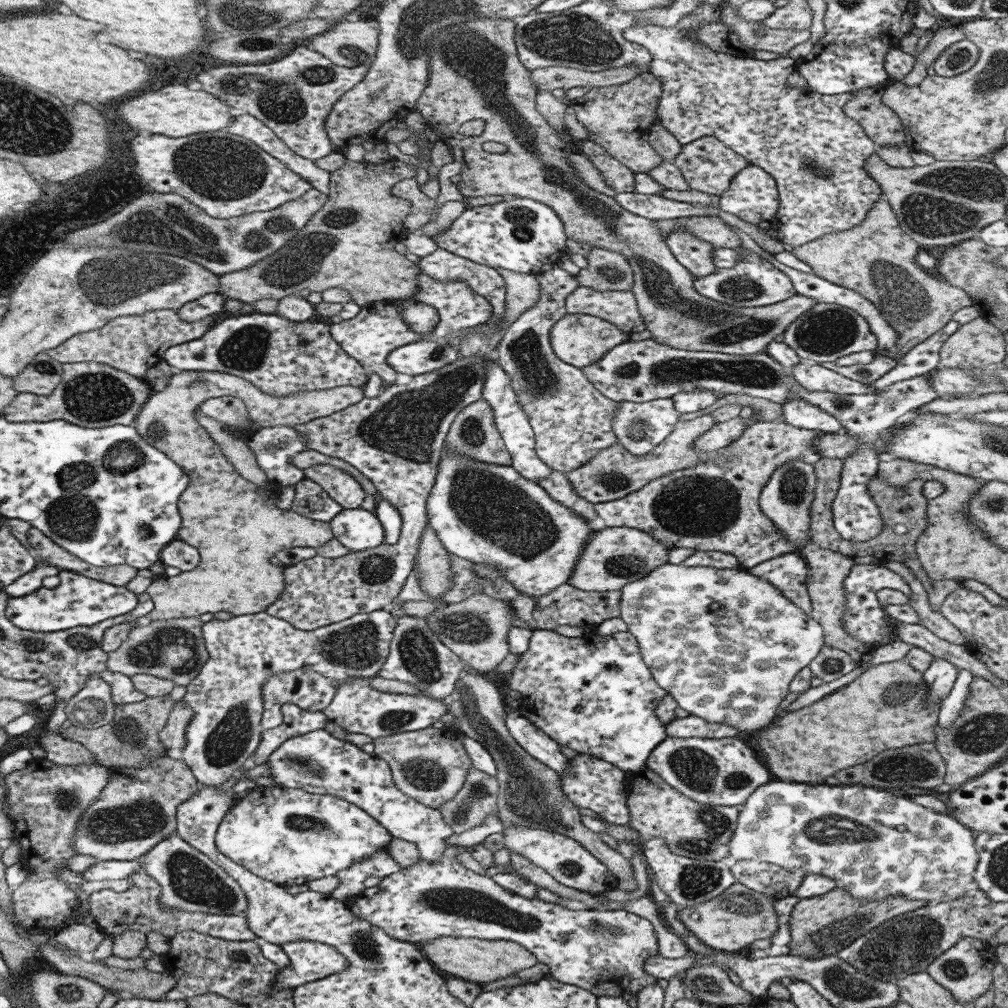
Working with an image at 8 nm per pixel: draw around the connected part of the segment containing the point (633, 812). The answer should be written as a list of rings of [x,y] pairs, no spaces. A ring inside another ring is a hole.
[[[644,765],[637,771],[626,771],[625,780],[629,780],[627,806],[629,807],[630,821],[627,825],[638,832],[640,842],[652,839],[664,839],[666,847],[670,849],[672,854],[696,860],[721,861],[722,858],[729,856],[728,844],[730,844],[732,834],[734,834],[734,830],[738,826],[739,807],[700,804],[700,802],[696,802],[696,800],[692,800],[681,792],[678,792],[671,784],[660,778],[659,774],[648,768],[647,765]]]

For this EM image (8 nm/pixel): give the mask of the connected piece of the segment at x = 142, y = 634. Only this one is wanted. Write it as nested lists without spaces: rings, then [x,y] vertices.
[[[198,617],[145,621],[128,633],[118,649],[109,652],[108,670],[121,672],[129,677],[140,673],[149,674],[186,686],[198,676],[209,659],[202,626]]]

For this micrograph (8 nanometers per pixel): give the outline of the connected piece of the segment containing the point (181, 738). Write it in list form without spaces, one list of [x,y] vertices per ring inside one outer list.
[[[176,702],[167,723],[159,732],[159,741],[165,748],[184,748],[186,727],[192,715],[193,710],[185,702]]]

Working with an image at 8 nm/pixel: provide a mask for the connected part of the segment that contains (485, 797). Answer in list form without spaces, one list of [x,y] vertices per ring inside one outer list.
[[[473,766],[468,769],[466,782],[458,794],[442,805],[438,812],[453,834],[484,824],[488,815],[498,817],[499,784],[495,777]]]

